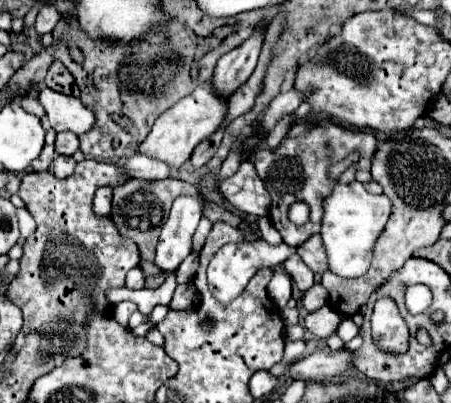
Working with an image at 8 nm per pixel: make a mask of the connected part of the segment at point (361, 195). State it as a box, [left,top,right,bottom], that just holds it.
[320,180,390,278]

